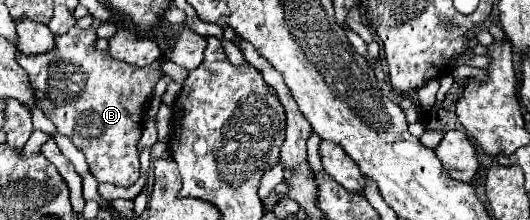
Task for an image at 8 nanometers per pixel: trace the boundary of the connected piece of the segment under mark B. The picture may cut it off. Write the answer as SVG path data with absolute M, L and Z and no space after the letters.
M72 26L66 34L54 36L54 50L46 54L34 56L16 56L16 62L28 72L32 86L36 88L36 106L54 122L58 134L68 136L74 146L86 156L92 176L98 182L110 182L114 186L128 188L140 176L140 160L138 160L138 140L142 136L142 106L148 100L160 78L160 62L154 62L146 68L128 66L126 62L114 60L108 52L96 50L96 28L90 26L86 30Z

